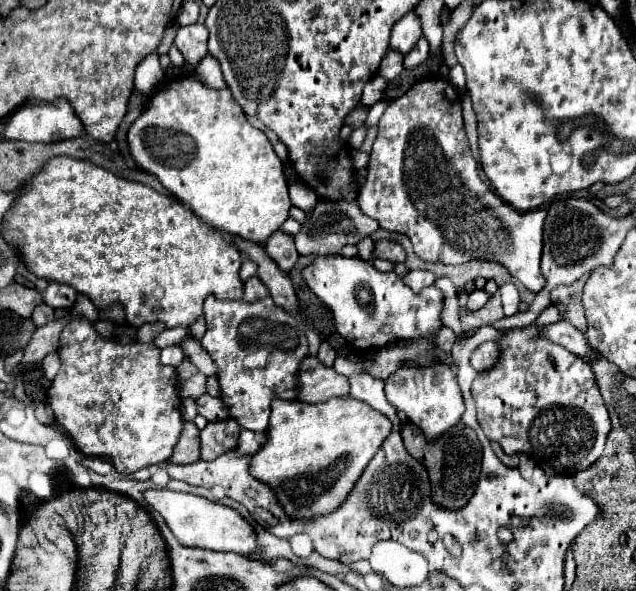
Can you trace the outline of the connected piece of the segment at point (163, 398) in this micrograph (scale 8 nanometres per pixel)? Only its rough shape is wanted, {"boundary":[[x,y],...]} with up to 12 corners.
{"boundary":[[60,334],[48,390],[82,454],[120,474],[182,432],[178,378],[154,342]]}

